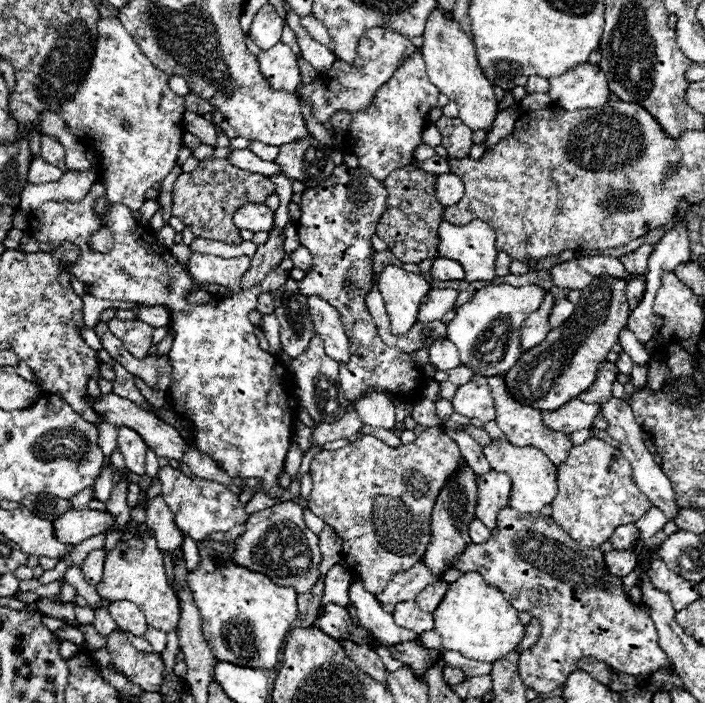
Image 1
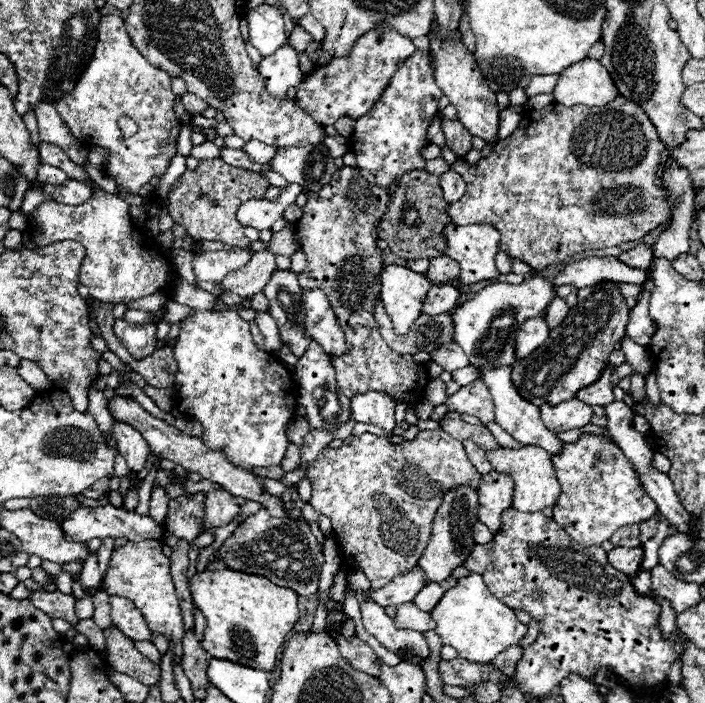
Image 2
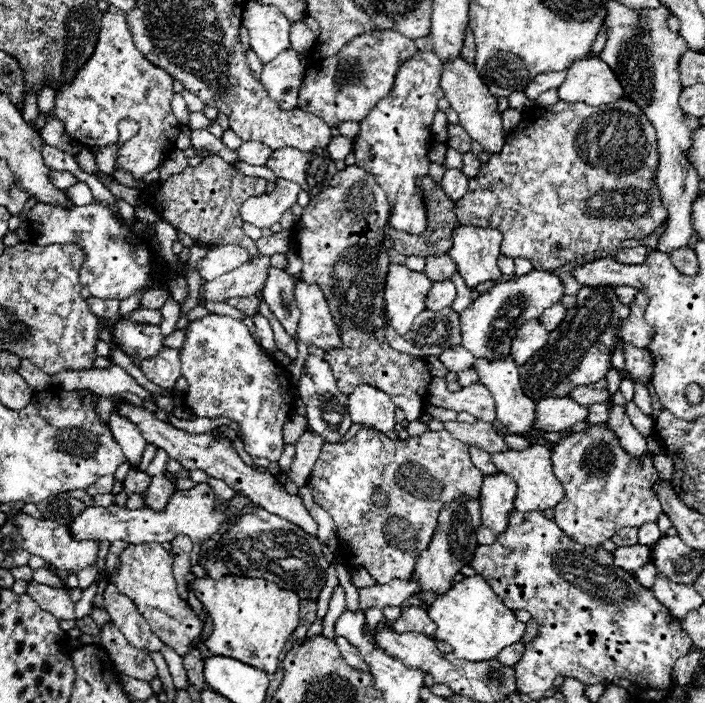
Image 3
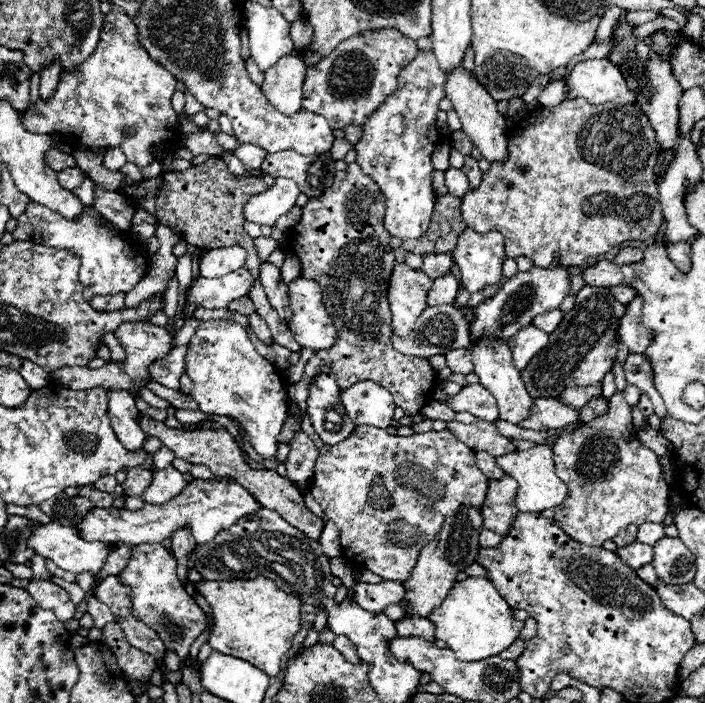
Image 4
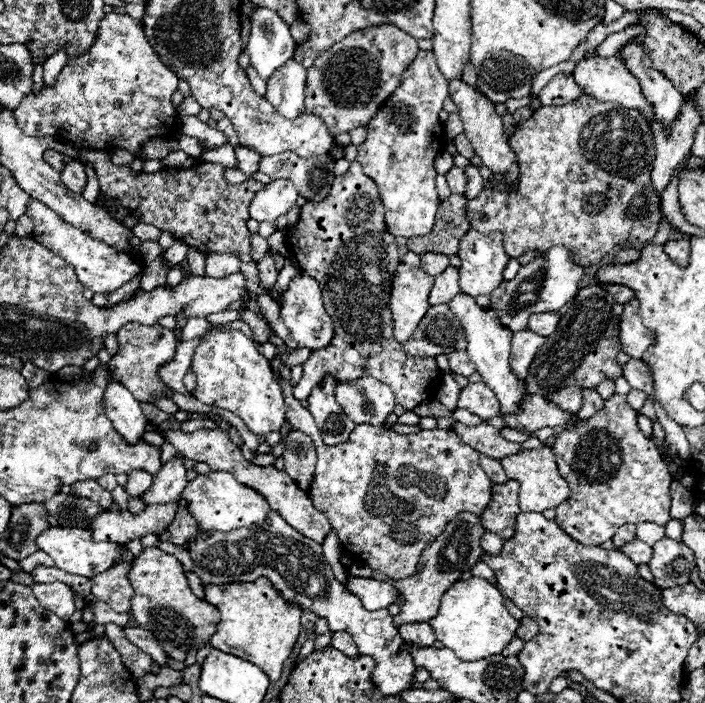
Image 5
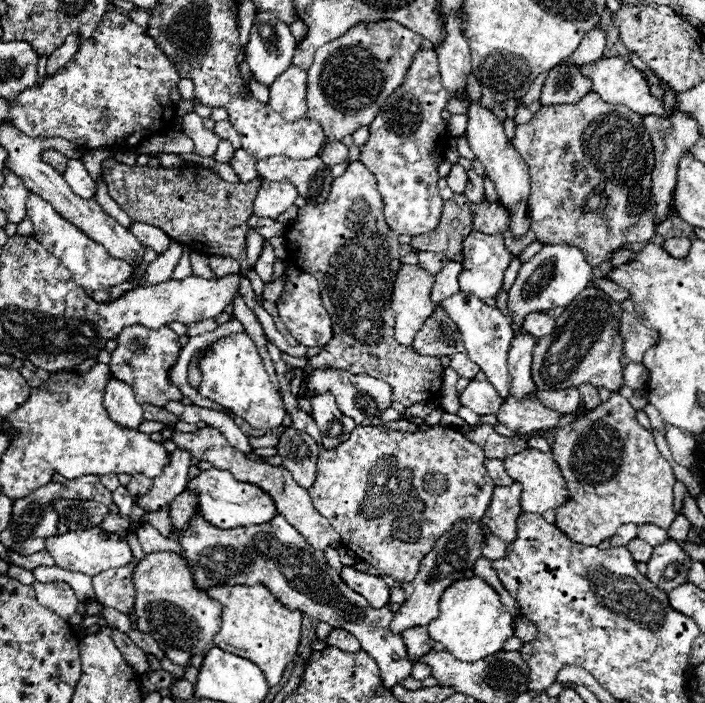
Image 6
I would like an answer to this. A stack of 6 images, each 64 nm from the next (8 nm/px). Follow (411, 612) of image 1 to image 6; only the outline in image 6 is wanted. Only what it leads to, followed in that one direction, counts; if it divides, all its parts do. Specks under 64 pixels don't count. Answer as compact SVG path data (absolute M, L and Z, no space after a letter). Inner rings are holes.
M422 626L422 628L410 628L406 632L402 632L402 640L406 644L406 652L408 652L408 658L410 662L418 662L420 656L428 654L432 650L432 640L428 636L428 628Z

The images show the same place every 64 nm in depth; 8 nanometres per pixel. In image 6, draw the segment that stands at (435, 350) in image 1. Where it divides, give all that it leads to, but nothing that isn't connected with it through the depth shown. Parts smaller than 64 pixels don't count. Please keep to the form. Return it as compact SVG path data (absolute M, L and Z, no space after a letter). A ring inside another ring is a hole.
M452 354L452 356L450 356L450 366L452 366L462 378L468 378L468 380L474 380L476 374L480 372L478 364L474 364L466 354Z

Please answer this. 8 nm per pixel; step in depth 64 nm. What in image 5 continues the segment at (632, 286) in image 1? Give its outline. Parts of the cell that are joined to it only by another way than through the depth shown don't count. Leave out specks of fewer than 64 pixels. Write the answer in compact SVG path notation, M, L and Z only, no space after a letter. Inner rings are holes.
M606 284L606 286L602 286L602 288L606 288L606 292L610 292L610 294L614 296L614 300L618 300L618 304L624 304L624 302L628 302L628 300L634 298L634 292L632 292L630 288L626 288L626 286Z

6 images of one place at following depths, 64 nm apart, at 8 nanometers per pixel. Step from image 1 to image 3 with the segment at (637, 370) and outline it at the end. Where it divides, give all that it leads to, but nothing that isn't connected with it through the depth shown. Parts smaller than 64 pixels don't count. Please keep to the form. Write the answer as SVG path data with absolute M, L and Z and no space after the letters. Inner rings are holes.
M634 384L636 386L636 396L634 396L634 404L644 412L644 414L652 414L652 398L650 392L646 390L646 386L642 384Z

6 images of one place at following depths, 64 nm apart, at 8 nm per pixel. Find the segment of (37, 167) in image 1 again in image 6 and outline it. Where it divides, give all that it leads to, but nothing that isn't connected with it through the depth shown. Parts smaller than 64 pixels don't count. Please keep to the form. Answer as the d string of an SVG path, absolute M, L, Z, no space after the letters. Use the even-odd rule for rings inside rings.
M70 158L68 160L68 168L66 168L66 172L62 176L78 196L88 198L88 200L92 200L96 196L98 184L92 180L92 176L86 172L86 168L82 166L80 160Z

